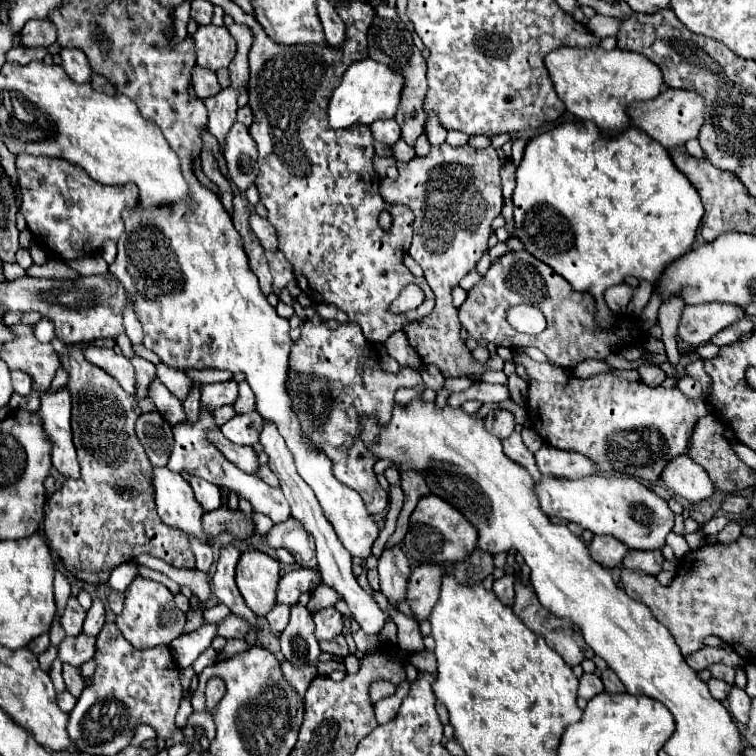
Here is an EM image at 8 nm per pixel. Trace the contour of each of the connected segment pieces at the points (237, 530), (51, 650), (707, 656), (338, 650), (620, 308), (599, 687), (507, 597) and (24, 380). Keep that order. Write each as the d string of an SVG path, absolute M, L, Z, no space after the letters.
M221 507L221 509L205 513L203 527L213 537L217 537L221 531L231 533L235 539L247 539L255 535L255 523L247 519L241 511L231 511L229 507Z
M50 645L49 648L38 657L39 665L43 671L49 673L50 667L57 657L57 649Z
M703 647L693 655L687 655L685 661L689 663L689 667L693 667L695 671L703 671L713 663L725 663L731 667L737 667L741 657L733 651L733 649L719 649L719 647Z
M335 637L333 641L319 641L319 647L323 653L331 653L331 655L339 655L339 657L347 657L347 641L345 637Z
M615 285L613 289L607 289L605 291L605 303L617 315L627 309L631 297L633 297L633 289L629 285Z
M583 673L583 677L579 679L579 693L577 693L579 709L585 709L587 701L599 693L603 693L603 683L601 683L599 675L597 673L591 673L591 675Z
M516 573L504 575L493 583L493 592L497 597L499 597L499 599L503 599L503 603L505 603L505 605L509 605L509 607L514 604L515 576Z
M11 371L11 381L13 381L13 389L15 389L15 393L19 393L19 395L29 395L29 391L33 389L33 385L31 385L31 377L27 375L27 373L23 373L23 371Z

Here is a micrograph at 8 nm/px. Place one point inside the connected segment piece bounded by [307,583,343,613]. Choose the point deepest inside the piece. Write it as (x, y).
(324, 596)

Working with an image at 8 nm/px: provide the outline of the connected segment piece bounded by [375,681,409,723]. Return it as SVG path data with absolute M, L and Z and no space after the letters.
M405 681L405 683L397 689L397 693L393 693L393 697L387 697L387 699L375 703L377 723L389 723L389 721L397 715L399 707L401 707L401 701L403 701L403 697L407 695L407 691L409 691L409 681Z

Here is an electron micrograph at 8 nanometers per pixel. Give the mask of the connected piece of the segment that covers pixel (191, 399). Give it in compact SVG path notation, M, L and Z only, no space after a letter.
M195 383L195 389L193 389L191 395L183 401L183 405L185 405L185 413L187 413L189 423L197 421L197 413L199 413L199 383Z

